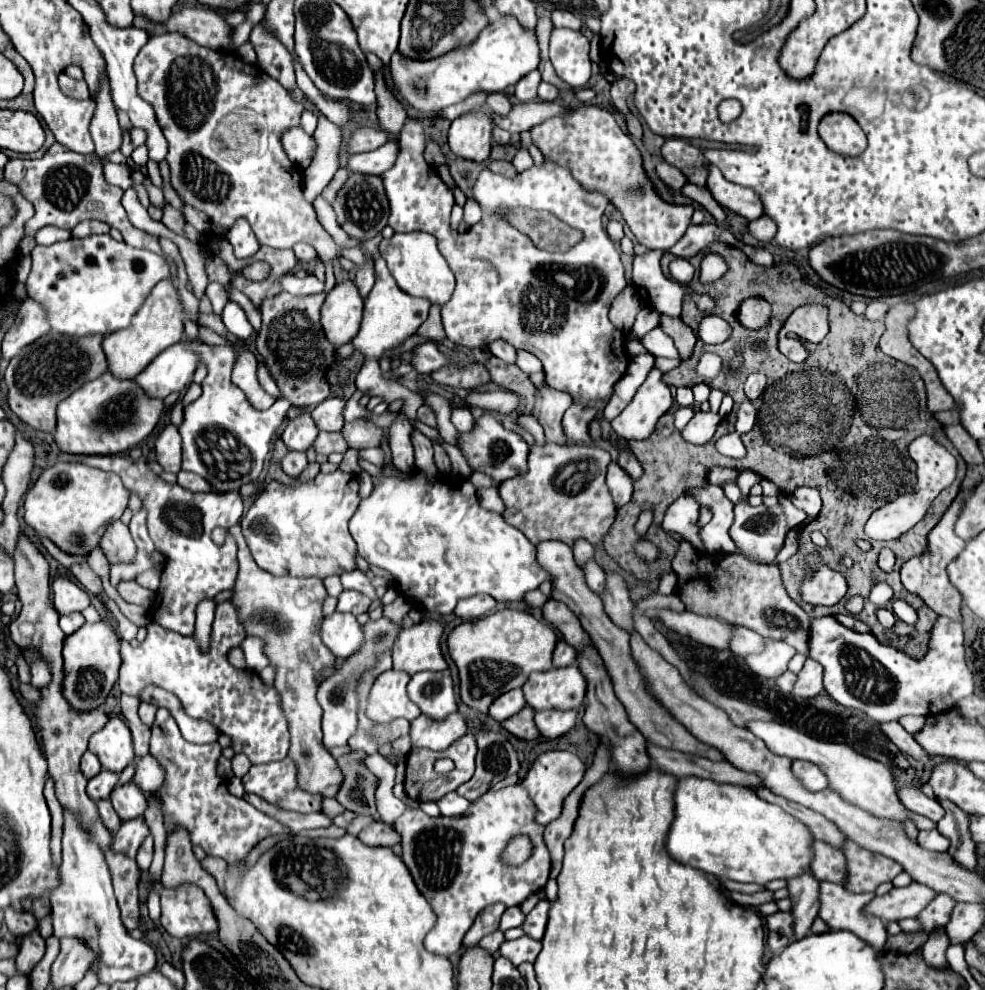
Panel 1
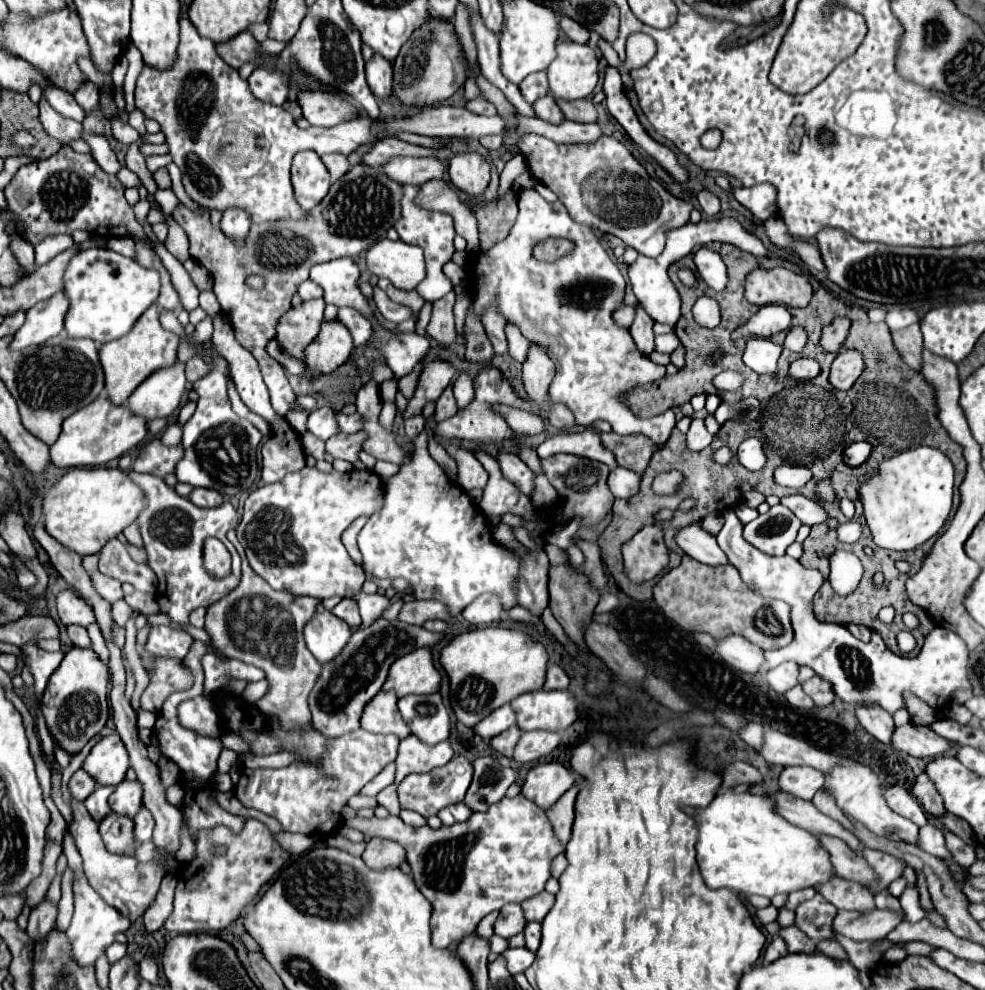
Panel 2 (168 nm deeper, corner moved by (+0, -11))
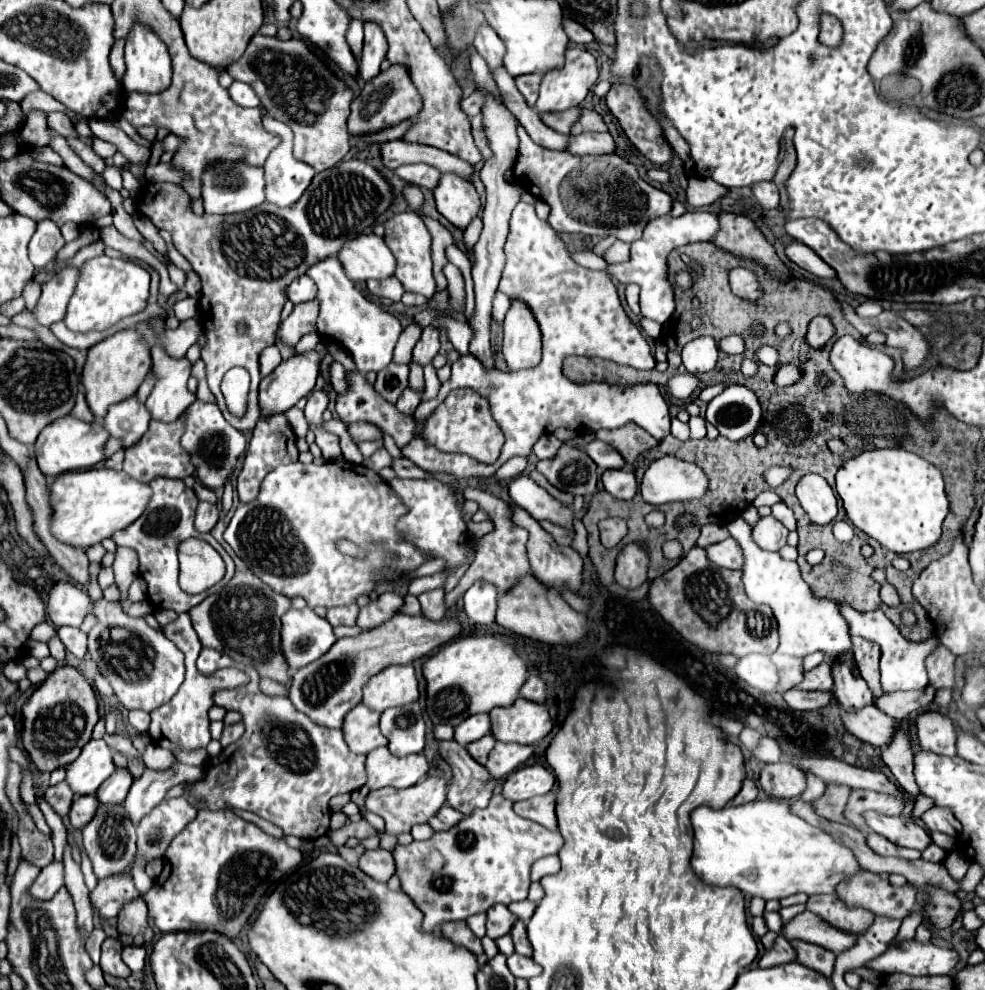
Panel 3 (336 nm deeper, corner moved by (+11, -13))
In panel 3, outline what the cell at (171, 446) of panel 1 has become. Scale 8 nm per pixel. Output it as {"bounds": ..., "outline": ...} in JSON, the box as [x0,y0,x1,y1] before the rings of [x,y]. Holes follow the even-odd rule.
{"bounds":[146,345,196,421],"outline":[[[160,345],[152,349],[152,361],[158,373],[158,383],[152,389],[146,407],[152,419],[158,421],[176,421],[194,401],[196,395],[186,389],[192,363],[182,359],[170,359]]]}

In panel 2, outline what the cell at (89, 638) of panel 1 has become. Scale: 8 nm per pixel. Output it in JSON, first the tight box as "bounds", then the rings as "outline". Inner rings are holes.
{"bounds":[41,647,109,753],"outline":[[[71,647],[57,671],[51,675],[41,711],[45,715],[49,733],[59,741],[67,753],[79,753],[85,743],[95,737],[107,723],[109,705],[107,705],[107,687],[109,687],[109,667],[99,659],[93,649]]]}

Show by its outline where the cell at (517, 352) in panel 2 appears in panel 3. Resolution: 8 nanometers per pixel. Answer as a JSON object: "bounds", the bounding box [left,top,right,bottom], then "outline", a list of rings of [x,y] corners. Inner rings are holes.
{"bounds":[492,291,510,321],"outline":[[[496,291],[494,299],[492,299],[492,315],[496,321],[504,321],[504,315],[510,307],[510,299],[502,293],[502,291]]]}

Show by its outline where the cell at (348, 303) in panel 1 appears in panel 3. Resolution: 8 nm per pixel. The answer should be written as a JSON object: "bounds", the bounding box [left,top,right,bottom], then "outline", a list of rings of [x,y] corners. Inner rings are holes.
{"bounds":[260,351,320,419],"outline":[[[316,351],[294,355],[290,361],[280,363],[268,377],[260,381],[260,419],[284,413],[306,397],[320,371],[320,357]]]}

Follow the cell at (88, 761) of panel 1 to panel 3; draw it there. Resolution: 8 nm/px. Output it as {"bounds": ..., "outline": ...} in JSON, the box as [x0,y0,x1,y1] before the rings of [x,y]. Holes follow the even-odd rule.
{"bounds":[44,781,72,817],"outline":[[[66,781],[54,785],[54,787],[48,787],[44,791],[44,799],[46,803],[60,815],[60,817],[66,817],[68,811],[70,811],[70,803],[72,803],[72,789],[68,787]]]}

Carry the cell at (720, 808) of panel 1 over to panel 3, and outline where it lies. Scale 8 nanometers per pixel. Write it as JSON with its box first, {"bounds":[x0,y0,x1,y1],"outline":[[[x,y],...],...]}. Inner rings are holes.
{"bounds":[692,801,862,901],"outline":[[[752,801],[742,807],[728,805],[720,811],[698,807],[692,811],[692,827],[692,867],[696,875],[706,883],[720,887],[734,885],[744,895],[762,897],[766,901],[784,899],[796,893],[834,893],[838,883],[862,871],[844,843],[804,823],[804,819],[790,811],[788,801]]]}

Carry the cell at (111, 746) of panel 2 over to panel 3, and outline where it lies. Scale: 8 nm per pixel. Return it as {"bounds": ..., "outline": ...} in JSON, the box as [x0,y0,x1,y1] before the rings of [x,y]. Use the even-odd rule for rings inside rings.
{"bounds":[66,739,114,795],"outline":[[[90,739],[80,757],[66,765],[66,783],[78,795],[94,795],[96,789],[114,773],[112,749],[104,739]]]}

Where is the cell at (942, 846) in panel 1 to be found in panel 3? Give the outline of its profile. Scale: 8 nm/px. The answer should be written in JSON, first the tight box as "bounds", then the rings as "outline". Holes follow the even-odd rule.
{"bounds":[922,807,958,833],"outline":[[[932,807],[932,809],[928,809],[924,815],[922,815],[922,823],[926,825],[926,829],[930,829],[930,831],[934,831],[934,829],[938,829],[938,831],[942,831],[942,833],[958,833],[958,829],[956,829],[956,825],[958,825],[958,821],[956,821],[956,817],[952,815],[952,811],[948,811],[948,807]]]}

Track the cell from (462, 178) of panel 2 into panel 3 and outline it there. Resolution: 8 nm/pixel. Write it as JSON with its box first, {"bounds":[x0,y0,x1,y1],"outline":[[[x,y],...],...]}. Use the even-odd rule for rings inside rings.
{"bounds":[434,175,480,229],"outline":[[[442,175],[438,187],[434,189],[436,197],[436,209],[440,215],[444,215],[454,227],[466,229],[470,221],[480,211],[480,197],[474,189],[474,185],[458,175]]]}

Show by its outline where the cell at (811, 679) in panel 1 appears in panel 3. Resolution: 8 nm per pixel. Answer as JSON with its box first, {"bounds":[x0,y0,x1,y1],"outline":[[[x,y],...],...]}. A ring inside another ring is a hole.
{"bounds":[798,661,832,691],"outline":[[[822,661],[812,671],[806,671],[804,679],[798,687],[804,691],[830,691],[832,689],[832,673],[830,673],[828,661]]]}

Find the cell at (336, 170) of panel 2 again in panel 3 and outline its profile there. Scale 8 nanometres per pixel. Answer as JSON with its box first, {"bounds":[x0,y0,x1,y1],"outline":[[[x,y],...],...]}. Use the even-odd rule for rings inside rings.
{"bounds":[226,33,354,171],"outline":[[[256,33],[246,49],[246,53],[226,69],[232,79],[248,83],[258,99],[264,113],[286,123],[294,131],[294,157],[298,161],[308,163],[316,171],[324,171],[334,167],[350,149],[350,135],[346,129],[346,119],[350,115],[350,103],[354,99],[354,91],[340,79],[336,73],[312,51],[312,47],[304,39],[282,41],[278,37],[268,37]]]}

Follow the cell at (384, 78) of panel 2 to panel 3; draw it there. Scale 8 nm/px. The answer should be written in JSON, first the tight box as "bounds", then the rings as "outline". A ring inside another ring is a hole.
{"bounds":[360,23,388,81],"outline":[[[364,23],[364,51],[360,61],[362,81],[370,81],[380,73],[380,63],[386,59],[388,43],[384,33],[374,23]]]}

